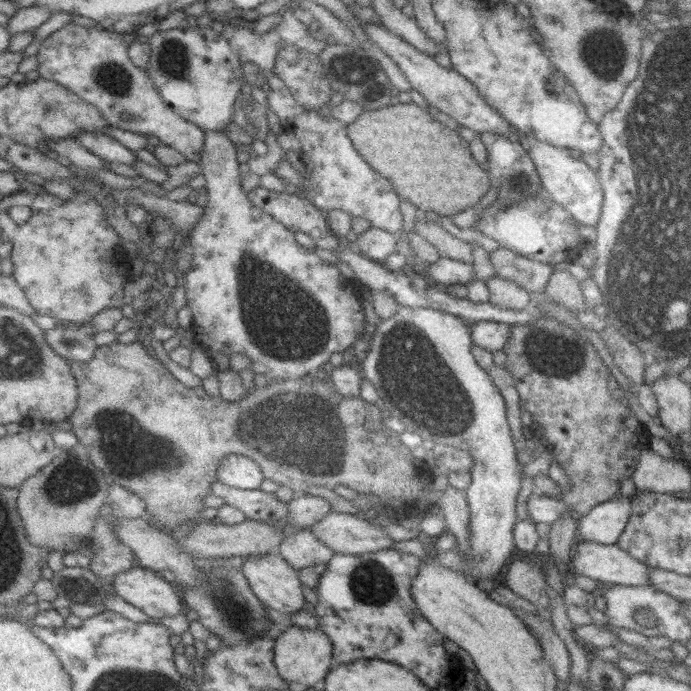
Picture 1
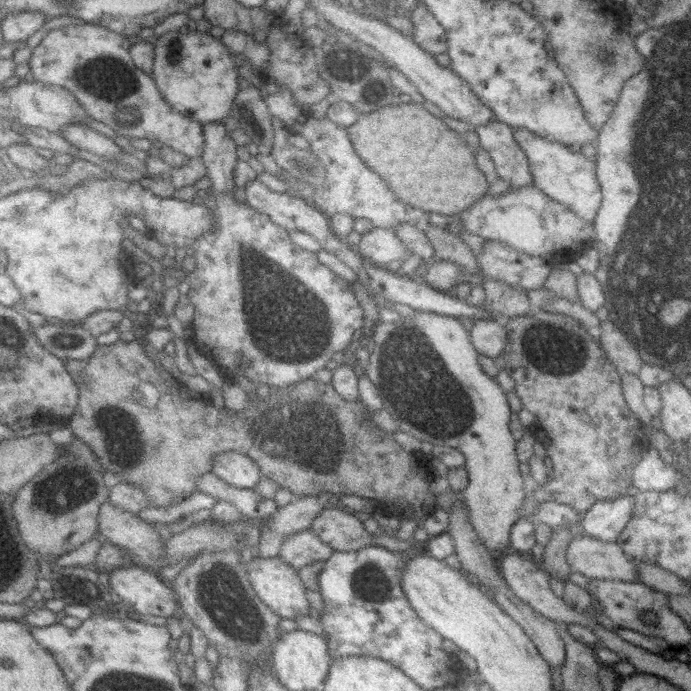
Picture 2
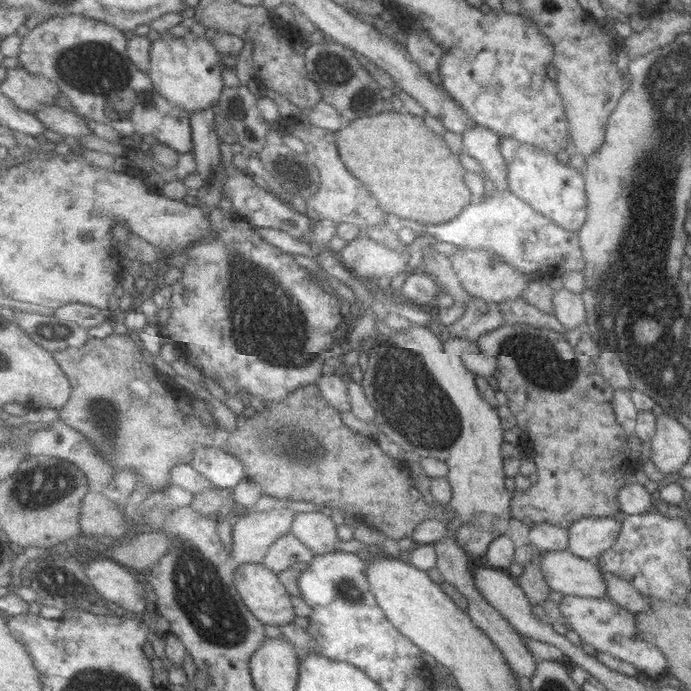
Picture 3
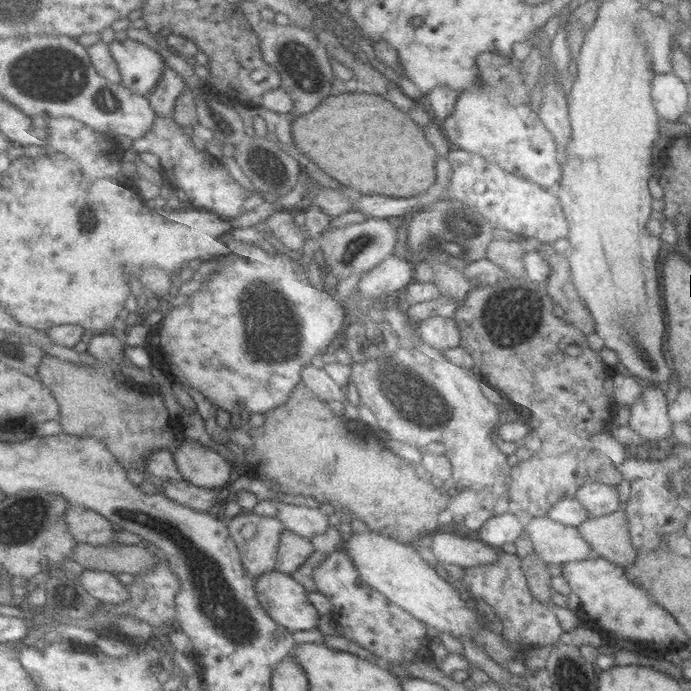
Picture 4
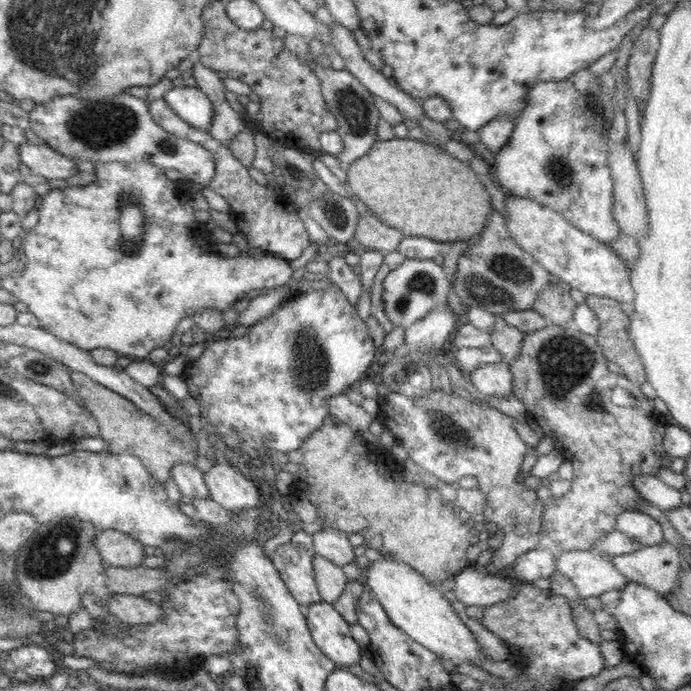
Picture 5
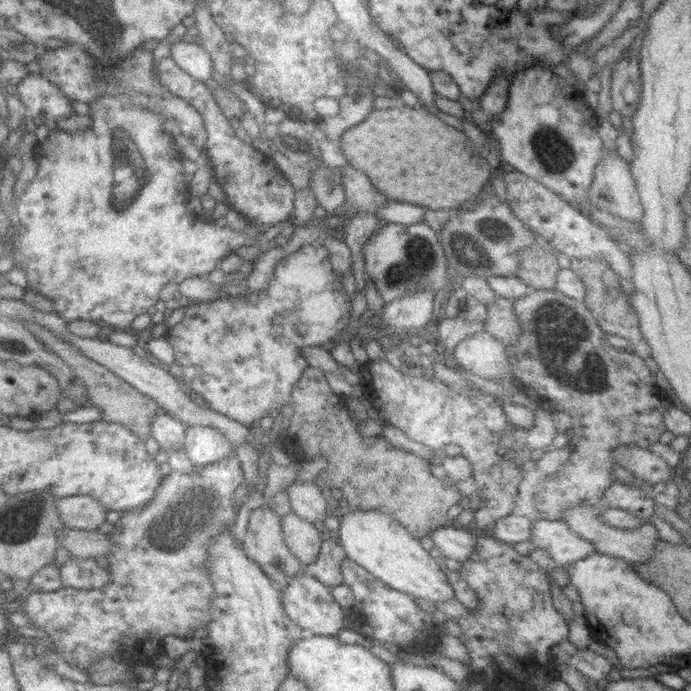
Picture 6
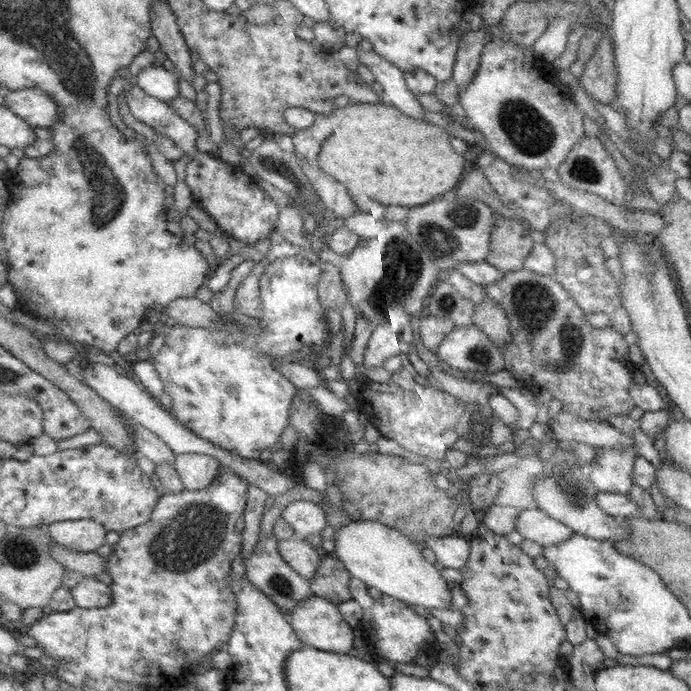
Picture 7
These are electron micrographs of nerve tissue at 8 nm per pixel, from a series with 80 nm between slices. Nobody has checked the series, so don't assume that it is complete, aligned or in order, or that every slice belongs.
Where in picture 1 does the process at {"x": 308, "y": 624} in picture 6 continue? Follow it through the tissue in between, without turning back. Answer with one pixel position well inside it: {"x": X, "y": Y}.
{"x": 276, "y": 584}

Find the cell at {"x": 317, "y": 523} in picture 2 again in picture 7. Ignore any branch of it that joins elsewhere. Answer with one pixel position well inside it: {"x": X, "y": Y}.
{"x": 307, "y": 519}

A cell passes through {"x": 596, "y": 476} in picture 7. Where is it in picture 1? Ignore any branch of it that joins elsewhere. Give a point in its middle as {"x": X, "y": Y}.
{"x": 602, "y": 524}

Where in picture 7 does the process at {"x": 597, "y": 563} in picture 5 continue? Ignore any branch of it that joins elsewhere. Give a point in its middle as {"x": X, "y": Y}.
{"x": 532, "y": 524}

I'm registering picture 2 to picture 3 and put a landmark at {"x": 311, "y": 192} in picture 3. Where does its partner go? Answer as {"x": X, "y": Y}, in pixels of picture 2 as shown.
{"x": 325, "y": 188}

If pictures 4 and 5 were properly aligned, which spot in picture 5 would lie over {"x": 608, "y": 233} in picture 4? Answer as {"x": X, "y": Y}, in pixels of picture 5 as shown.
{"x": 667, "y": 295}

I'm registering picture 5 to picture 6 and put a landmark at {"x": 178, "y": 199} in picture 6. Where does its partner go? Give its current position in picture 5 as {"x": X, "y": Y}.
{"x": 194, "y": 238}

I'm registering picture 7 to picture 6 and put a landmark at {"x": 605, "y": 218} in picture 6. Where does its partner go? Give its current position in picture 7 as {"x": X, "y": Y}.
{"x": 581, "y": 192}

